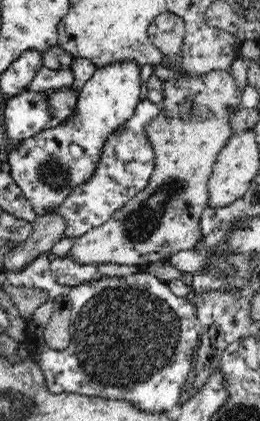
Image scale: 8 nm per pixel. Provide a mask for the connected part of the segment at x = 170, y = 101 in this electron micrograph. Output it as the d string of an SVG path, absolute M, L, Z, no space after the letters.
M177 68L176 74L178 76L173 80L163 80L164 98L160 104L159 115L145 129L155 154L155 167L151 179L111 219L75 238L73 247L67 254L73 260L81 264L97 266L102 263L140 266L155 262L169 262L178 251L193 249L198 243L199 220L203 211L209 207L207 185L212 167L217 161L219 152L232 136L231 124L229 124L232 114L227 109L241 107L241 91L229 70L213 70L193 76Z

